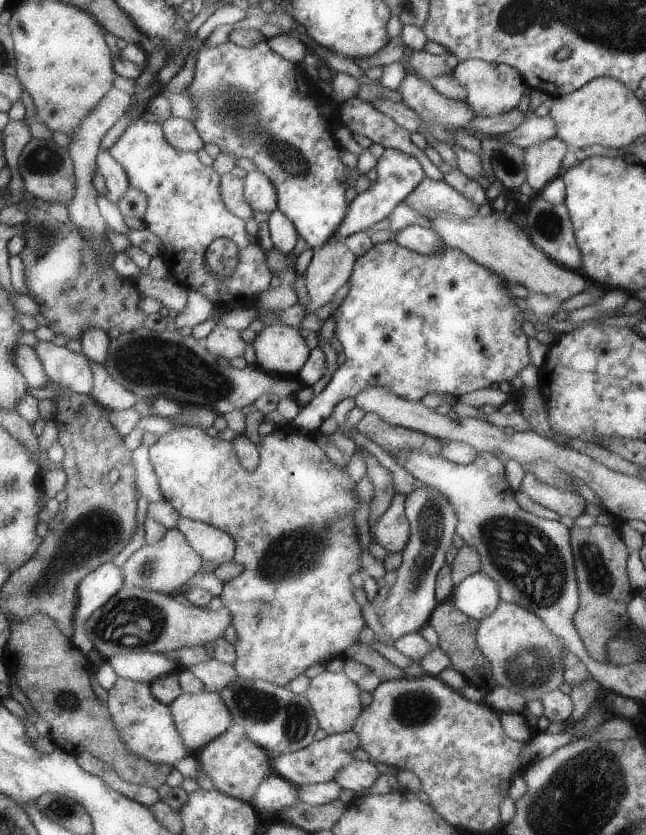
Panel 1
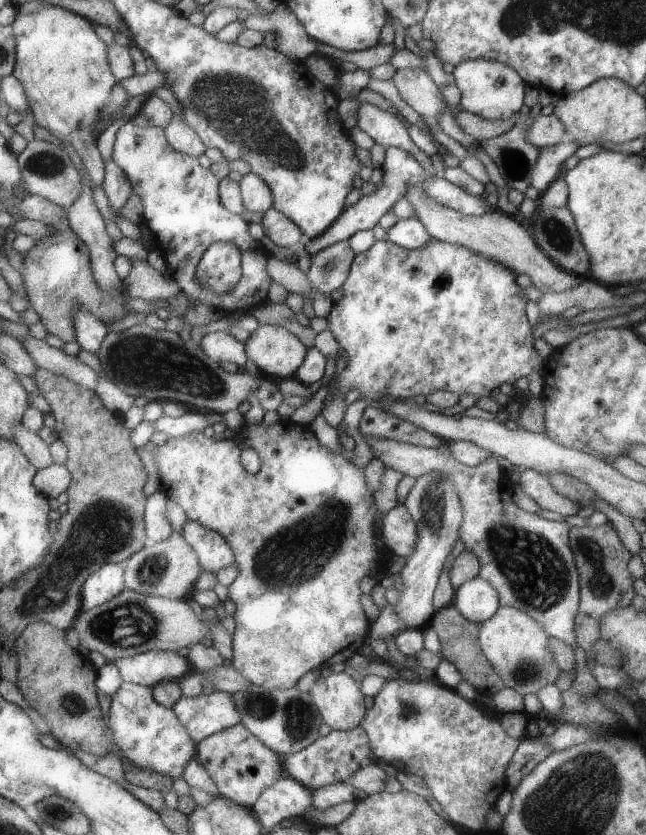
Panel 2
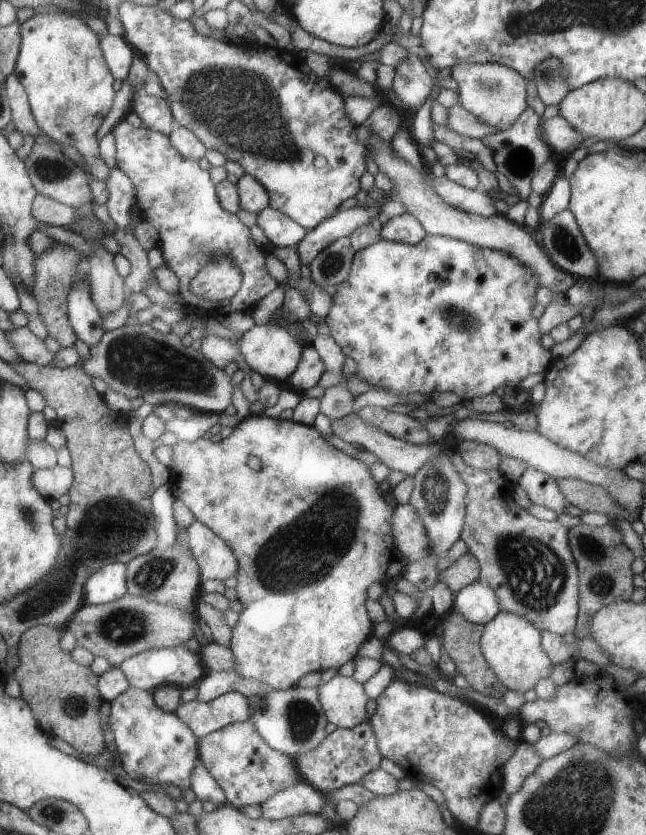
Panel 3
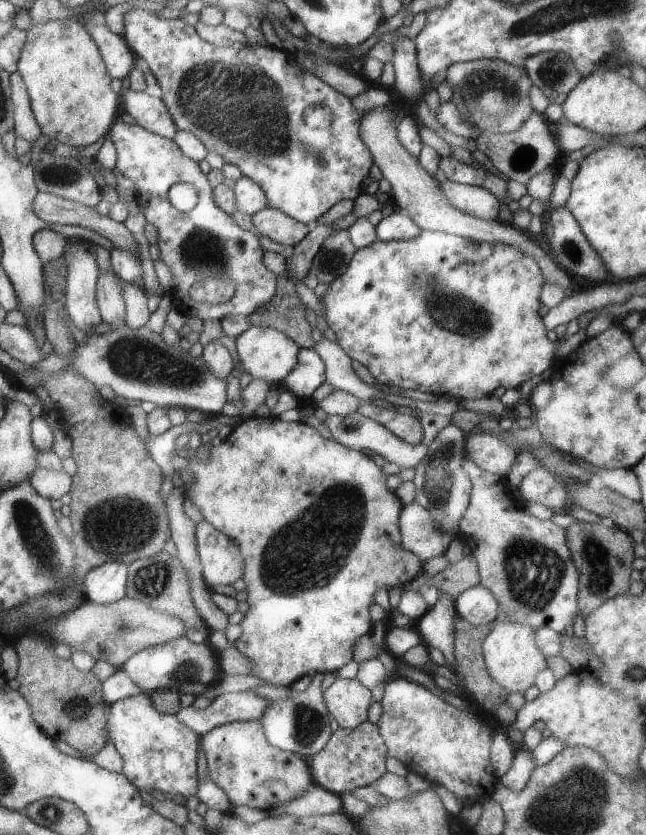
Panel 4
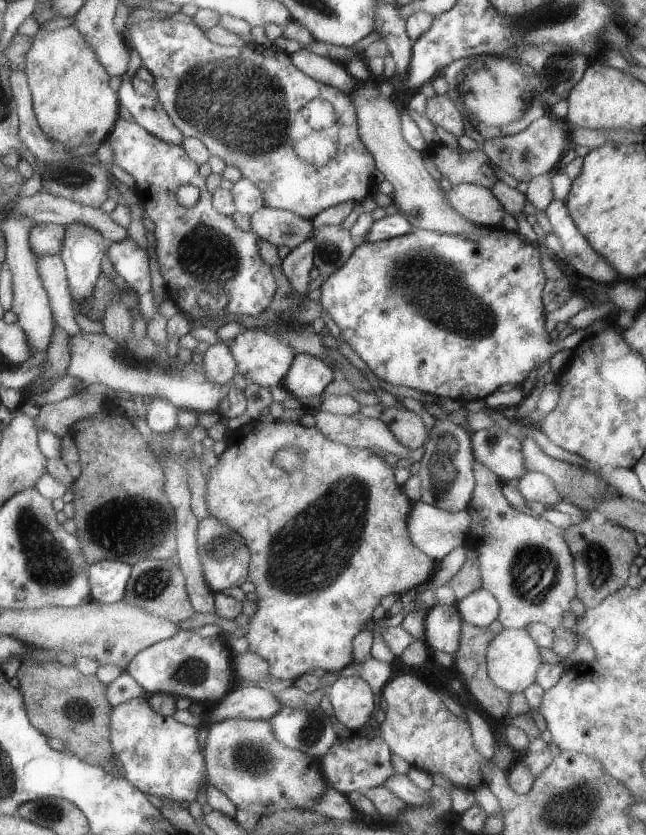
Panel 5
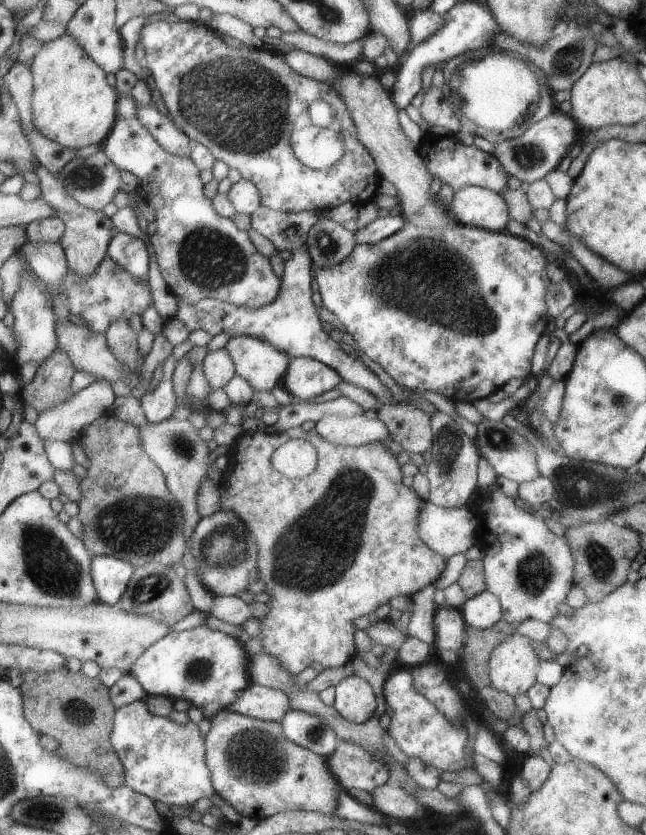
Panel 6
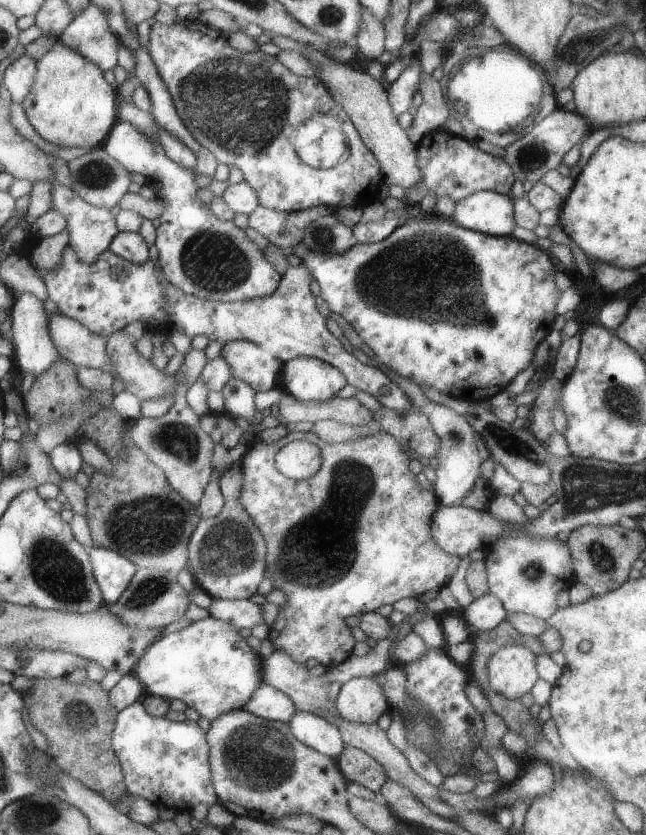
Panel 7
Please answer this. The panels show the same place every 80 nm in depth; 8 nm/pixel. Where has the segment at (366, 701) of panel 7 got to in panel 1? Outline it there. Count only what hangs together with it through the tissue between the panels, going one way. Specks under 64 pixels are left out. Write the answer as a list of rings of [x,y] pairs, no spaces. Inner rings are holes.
[[[324,671],[310,678],[309,686],[307,686],[307,690],[303,695],[307,698],[308,704],[311,706],[313,714],[315,714],[318,728],[329,736],[352,731],[351,726],[353,726],[355,718],[359,716],[359,712],[362,710],[359,694],[361,692],[356,684],[351,682],[344,673]]]

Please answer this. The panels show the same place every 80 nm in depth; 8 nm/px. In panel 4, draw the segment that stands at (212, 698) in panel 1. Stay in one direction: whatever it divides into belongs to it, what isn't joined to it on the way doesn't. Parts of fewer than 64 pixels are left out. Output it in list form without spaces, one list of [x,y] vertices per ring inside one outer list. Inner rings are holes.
[[[233,692],[215,696],[203,709],[180,707],[174,716],[201,738],[209,730],[229,722],[259,720],[267,706],[269,701],[253,692]]]

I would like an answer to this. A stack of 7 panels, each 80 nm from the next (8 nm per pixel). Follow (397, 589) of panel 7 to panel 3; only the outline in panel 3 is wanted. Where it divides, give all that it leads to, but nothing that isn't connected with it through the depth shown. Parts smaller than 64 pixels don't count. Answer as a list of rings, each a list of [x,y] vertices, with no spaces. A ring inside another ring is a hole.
[[[249,414],[241,420],[233,429],[225,431],[222,440],[217,443],[210,440],[197,438],[195,442],[186,442],[177,439],[170,447],[171,463],[167,466],[169,480],[167,486],[171,488],[173,498],[187,506],[195,521],[207,526],[215,536],[219,536],[231,548],[235,560],[237,560],[237,600],[243,610],[239,613],[236,626],[232,628],[232,638],[229,648],[233,654],[233,670],[240,677],[246,677],[265,684],[272,690],[283,691],[296,686],[299,678],[309,672],[325,671],[329,668],[339,669],[357,655],[359,644],[368,640],[373,634],[374,625],[369,620],[365,610],[365,598],[367,588],[377,582],[383,585],[399,578],[405,564],[405,556],[401,556],[395,550],[395,544],[391,540],[389,522],[393,508],[383,500],[379,494],[378,484],[371,478],[367,464],[363,464],[345,452],[333,448],[321,438],[312,426],[297,424],[291,420],[271,419],[258,414]],[[247,456],[258,457],[261,461],[261,469],[254,472],[247,466]]]

